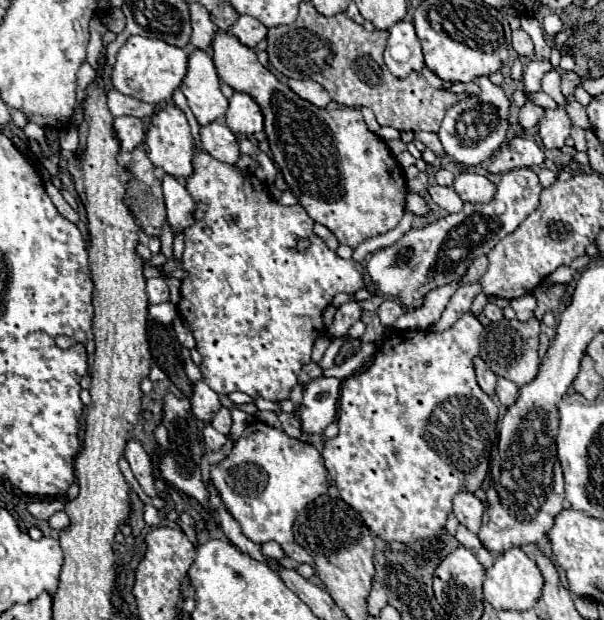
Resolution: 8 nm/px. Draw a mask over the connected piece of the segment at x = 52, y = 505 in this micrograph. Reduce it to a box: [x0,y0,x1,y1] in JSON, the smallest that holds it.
[28,499,64,519]

